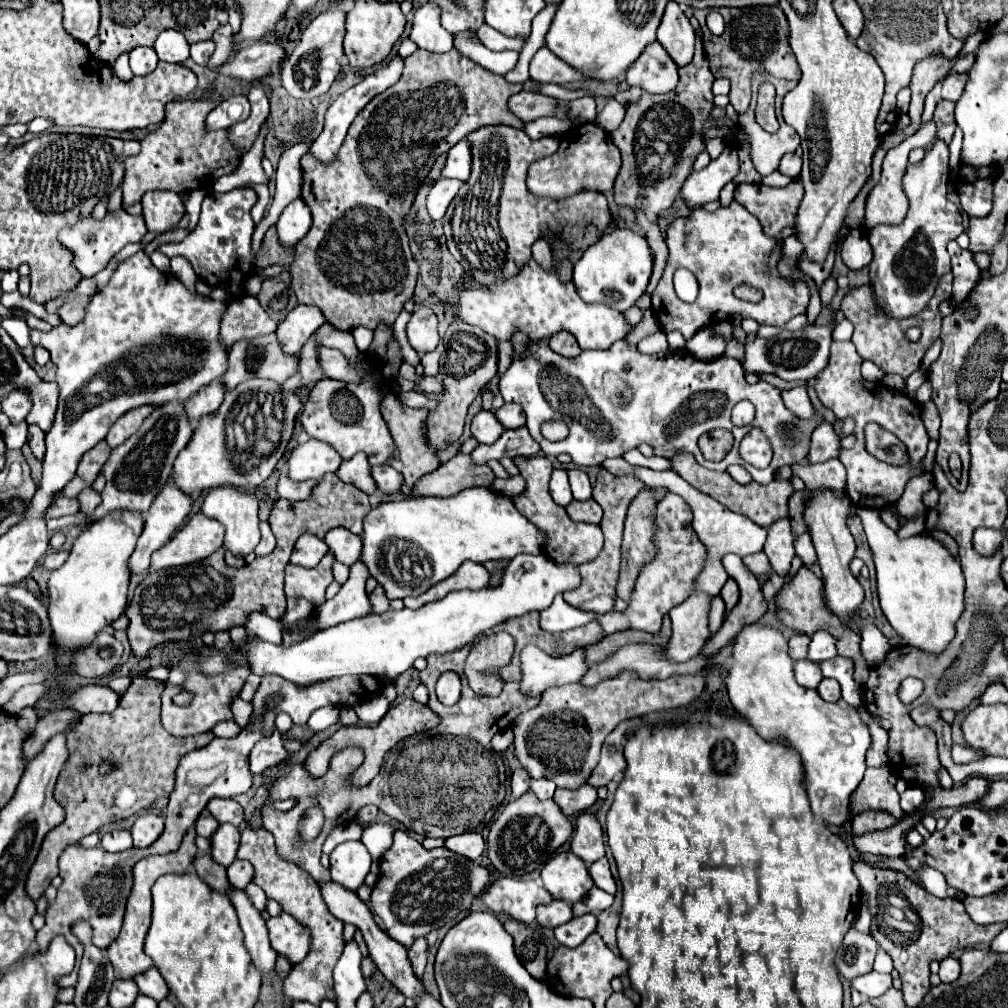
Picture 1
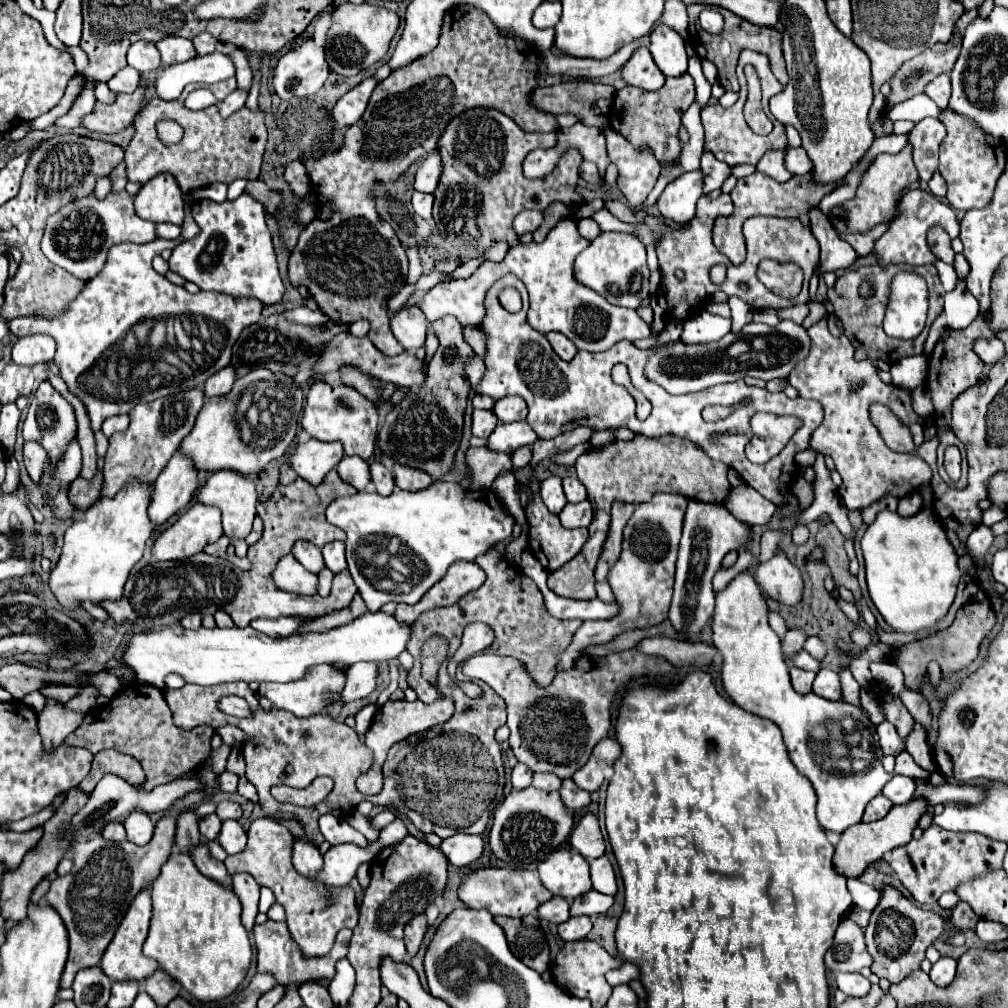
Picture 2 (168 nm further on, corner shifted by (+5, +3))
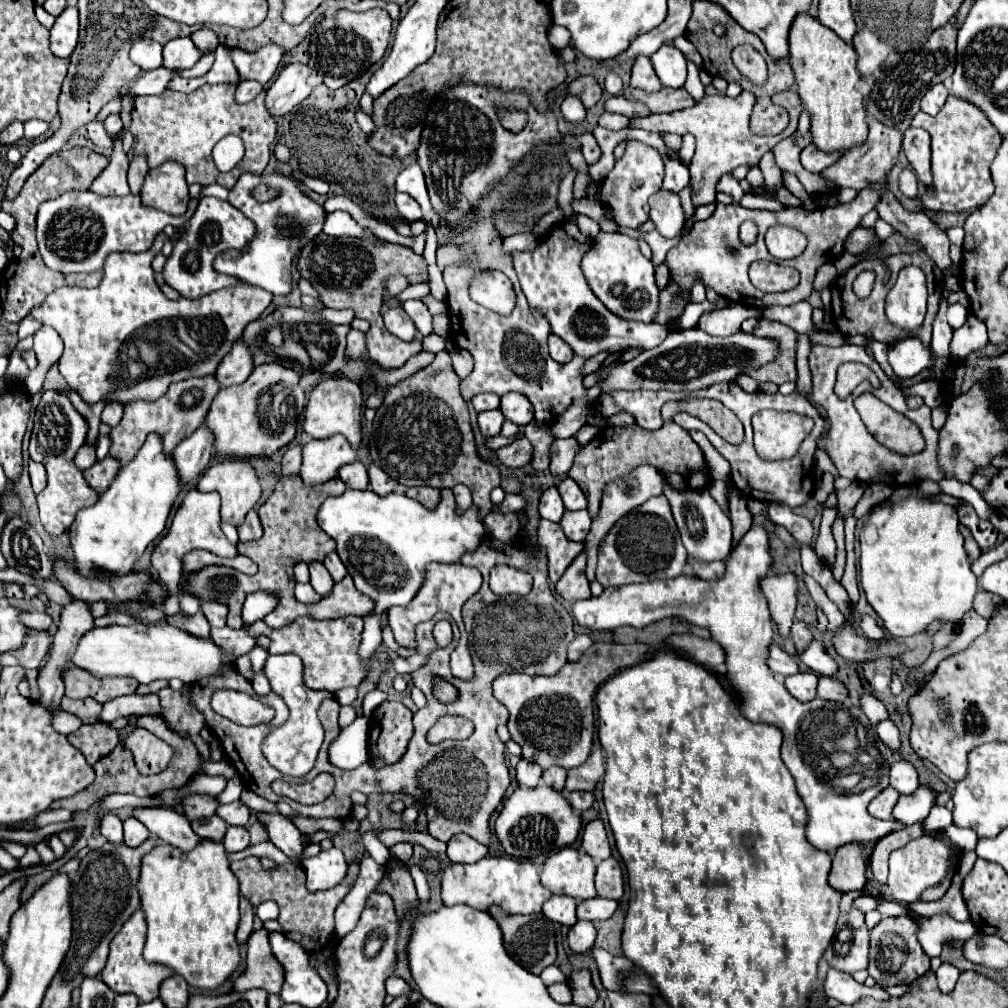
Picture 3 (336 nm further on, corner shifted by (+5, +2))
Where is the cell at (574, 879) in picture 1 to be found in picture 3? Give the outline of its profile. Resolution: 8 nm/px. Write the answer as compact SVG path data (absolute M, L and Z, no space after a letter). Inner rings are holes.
M562 848L542 866L542 884L552 894L572 896L578 902L598 896L594 888L594 860L576 848Z

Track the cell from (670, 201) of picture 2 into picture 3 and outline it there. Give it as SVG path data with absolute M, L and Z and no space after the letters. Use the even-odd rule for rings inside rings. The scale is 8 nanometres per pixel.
M660 190L650 196L650 220L654 222L656 230L664 238L674 238L682 232L684 226L684 212L680 206L680 198L674 192Z

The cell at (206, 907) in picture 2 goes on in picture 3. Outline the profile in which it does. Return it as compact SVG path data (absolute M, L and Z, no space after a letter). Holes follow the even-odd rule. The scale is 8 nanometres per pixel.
M200 840L200 846L196 846L196 850L190 850L188 854L168 844L156 844L142 860L138 892L148 922L148 936L144 946L144 958L148 962L170 966L190 986L198 988L216 988L236 970L240 962L240 952L234 932L240 920L240 892L238 878L230 870L230 862L222 842Z

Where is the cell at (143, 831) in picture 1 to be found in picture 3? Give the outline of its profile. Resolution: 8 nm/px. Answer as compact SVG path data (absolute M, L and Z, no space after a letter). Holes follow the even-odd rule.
M126 818L124 820L124 844L128 844L130 848L136 848L136 846L140 846L146 838L148 838L148 828L142 824L142 822L138 822L136 818Z

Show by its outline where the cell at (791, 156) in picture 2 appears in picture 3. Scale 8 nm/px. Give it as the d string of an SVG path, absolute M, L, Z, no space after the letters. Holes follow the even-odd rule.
M806 146L800 154L800 160L802 160L802 166L810 172L822 172L824 168L832 166L842 154L824 154L822 150L816 150L816 146Z

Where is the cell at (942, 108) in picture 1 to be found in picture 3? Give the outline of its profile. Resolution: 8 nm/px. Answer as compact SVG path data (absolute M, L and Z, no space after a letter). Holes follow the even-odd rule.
M908 128L904 132L902 148L918 180L928 186L932 182L932 172L930 172L930 136L926 134L926 130Z

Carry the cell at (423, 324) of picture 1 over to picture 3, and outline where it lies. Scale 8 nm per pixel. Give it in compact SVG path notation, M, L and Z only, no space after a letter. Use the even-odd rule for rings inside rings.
M390 308L382 314L384 318L384 326L390 334L402 338L402 340L414 340L416 338L416 326L412 324L412 320L408 318L408 314L404 314L404 310L398 308Z

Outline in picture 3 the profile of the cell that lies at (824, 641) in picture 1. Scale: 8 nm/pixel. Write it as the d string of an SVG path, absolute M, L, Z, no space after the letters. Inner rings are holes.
M812 640L812 644L806 648L806 652L800 654L800 660L818 676L834 676L838 672L838 664L834 658L826 652L824 644L820 640Z

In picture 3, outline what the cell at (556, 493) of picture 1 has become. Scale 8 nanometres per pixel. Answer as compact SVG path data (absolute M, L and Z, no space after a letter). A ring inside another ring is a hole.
M546 488L542 492L542 498L540 498L540 516L550 520L550 522L560 522L562 514L564 514L564 504L562 504L562 498L558 494L556 488Z

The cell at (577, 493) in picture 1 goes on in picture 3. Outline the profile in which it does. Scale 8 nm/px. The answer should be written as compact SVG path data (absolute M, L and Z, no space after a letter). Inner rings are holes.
M564 478L558 484L558 492L562 496L562 502L564 502L566 510L584 510L588 506L588 500L586 500L584 492L580 490L580 486L572 478Z

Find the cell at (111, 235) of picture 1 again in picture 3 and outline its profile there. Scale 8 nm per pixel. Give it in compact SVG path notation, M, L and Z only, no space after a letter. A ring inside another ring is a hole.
M220 184L204 186L198 198L190 200L190 208L184 216L168 216L160 210L144 206L138 194L128 196L100 196L90 190L70 190L56 200L46 200L40 204L36 216L36 240L42 260L48 268L58 270L62 274L74 272L94 272L102 270L104 258L110 252L128 250L128 252L144 252L152 246L156 234L164 230L164 226L180 228L194 214L198 202L204 196L218 196L222 200L228 198L228 188Z

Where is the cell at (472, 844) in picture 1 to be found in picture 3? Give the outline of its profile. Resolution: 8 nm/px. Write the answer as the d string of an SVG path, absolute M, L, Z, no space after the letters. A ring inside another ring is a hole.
M456 834L448 842L448 858L452 862L472 864L472 862L478 862L480 858L484 858L486 854L488 854L488 848L466 834Z

